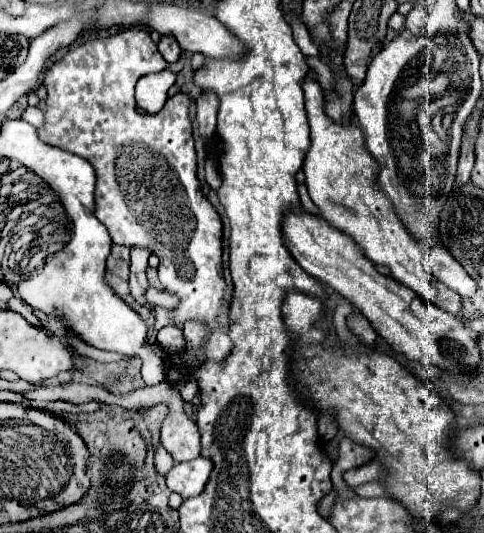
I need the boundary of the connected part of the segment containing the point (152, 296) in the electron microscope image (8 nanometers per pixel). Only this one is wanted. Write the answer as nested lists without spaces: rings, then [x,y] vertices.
[[[149,288],[145,292],[145,298],[149,304],[153,306],[161,306],[161,308],[175,308],[177,306],[177,296],[165,292],[165,290],[157,290],[157,288]]]

